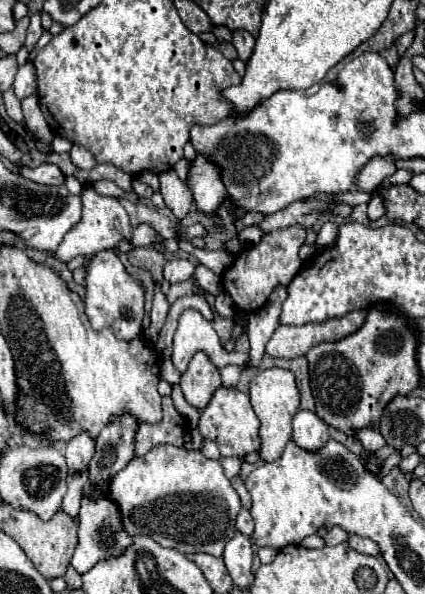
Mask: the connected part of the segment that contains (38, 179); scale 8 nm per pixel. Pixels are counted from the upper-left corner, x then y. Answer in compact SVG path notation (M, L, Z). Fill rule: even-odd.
M43 163L39 165L37 169L27 169L27 167L19 167L21 175L25 179L31 179L39 185L63 185L65 181L65 175L59 171L57 165L49 165L49 163Z

